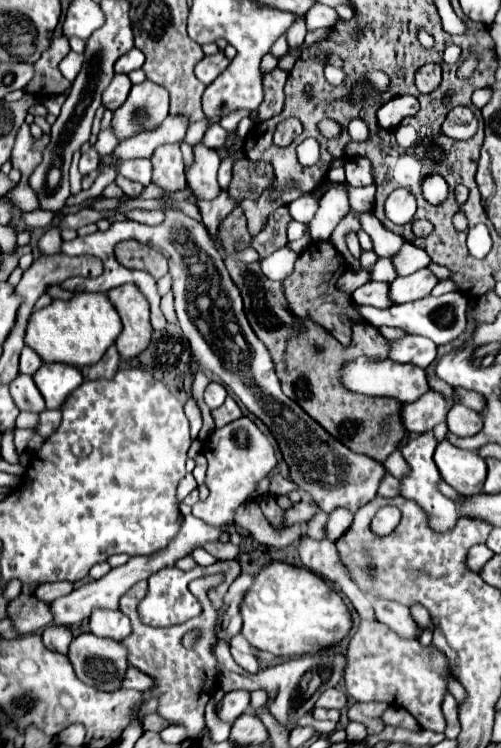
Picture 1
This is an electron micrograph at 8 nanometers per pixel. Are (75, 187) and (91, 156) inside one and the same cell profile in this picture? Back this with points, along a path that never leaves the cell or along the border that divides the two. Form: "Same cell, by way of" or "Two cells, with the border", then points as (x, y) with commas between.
Two cells, with the border (81, 154), (81, 158), (79, 159), (79, 170), (81, 174), (84, 176)

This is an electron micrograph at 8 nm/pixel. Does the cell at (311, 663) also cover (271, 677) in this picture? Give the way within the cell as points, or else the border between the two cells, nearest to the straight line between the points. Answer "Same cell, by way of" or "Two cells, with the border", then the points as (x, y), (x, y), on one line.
Same cell, by way of (291, 671)

